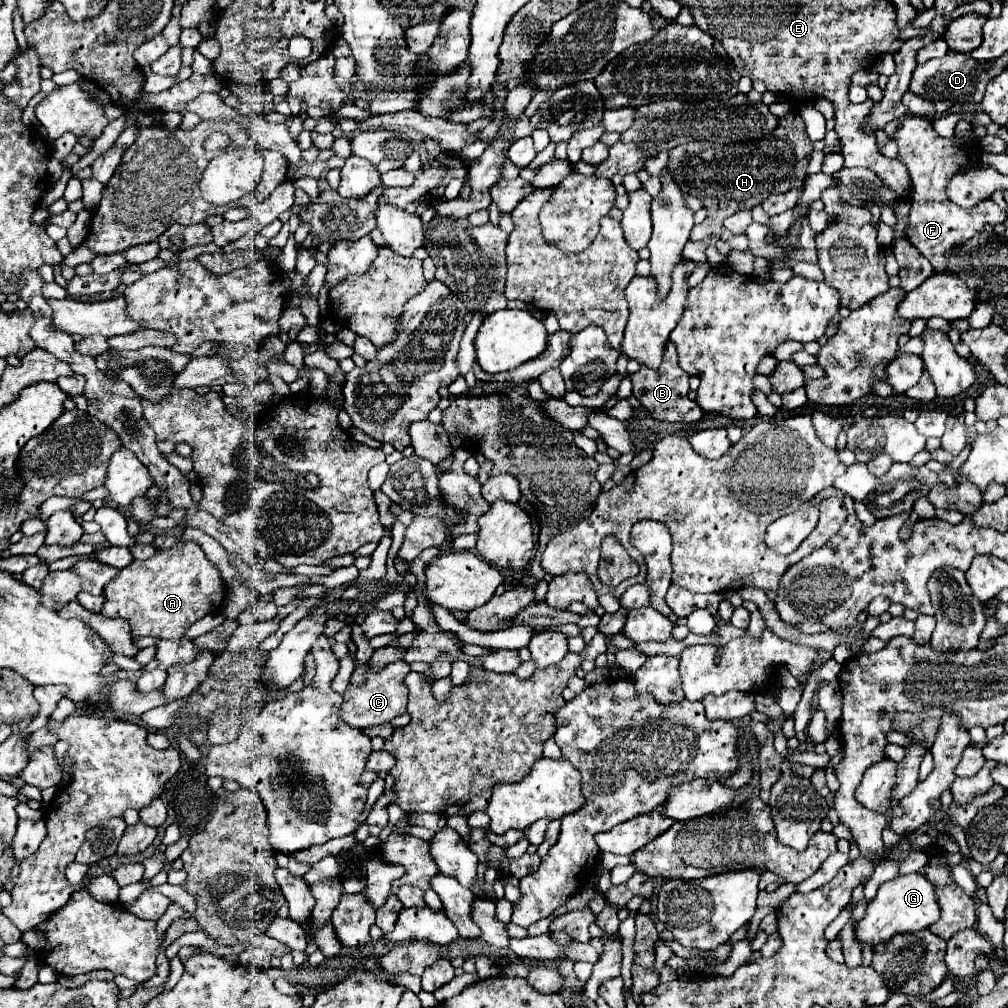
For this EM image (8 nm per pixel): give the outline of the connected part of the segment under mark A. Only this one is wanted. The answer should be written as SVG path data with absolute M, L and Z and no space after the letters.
M178 541L170 549L158 549L154 557L146 561L132 561L128 567L120 569L118 575L104 587L104 593L108 597L106 605L102 607L102 615L106 617L120 617L130 623L132 633L136 637L160 637L160 639L180 639L184 631L198 619L202 619L208 613L218 613L222 607L222 601L228 595L228 589L220 577L218 567L208 561L204 551L198 543L184 543Z

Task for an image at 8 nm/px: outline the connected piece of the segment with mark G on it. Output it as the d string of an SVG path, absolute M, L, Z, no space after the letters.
M910 873L910 875L902 875L880 885L876 899L868 903L864 919L856 923L854 937L862 947L864 945L874 947L874 945L890 941L890 937L898 933L922 931L930 927L934 921L938 921L938 917L940 917L940 907L936 903L936 893L934 893L932 883L920 873Z

